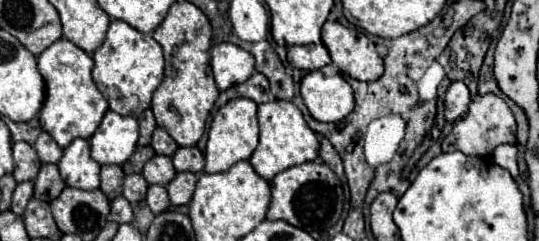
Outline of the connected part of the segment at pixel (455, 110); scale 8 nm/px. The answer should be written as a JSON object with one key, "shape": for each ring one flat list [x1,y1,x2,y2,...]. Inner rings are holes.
{"shape":[[453,82,445,94,445,118,449,122,463,118,467,114,469,102,471,98,469,98,469,88,465,86,465,82]]}

